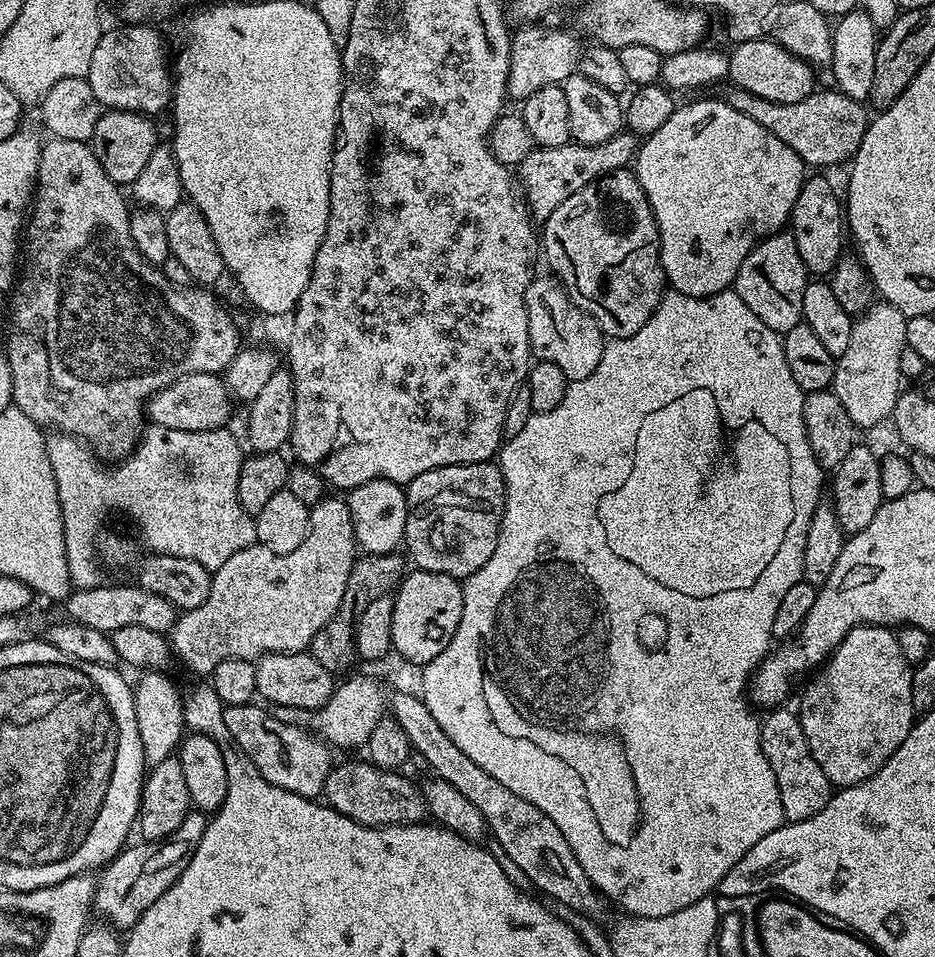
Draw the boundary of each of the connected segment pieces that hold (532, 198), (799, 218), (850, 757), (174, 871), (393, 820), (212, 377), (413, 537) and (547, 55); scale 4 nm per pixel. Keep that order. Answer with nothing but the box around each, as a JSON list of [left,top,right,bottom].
[[518,130,638,222],[790,175,846,274],[798,624,914,789],[95,810,209,930],[322,759,428,828],[146,372,233,430],[403,460,504,578],[508,22,582,102]]

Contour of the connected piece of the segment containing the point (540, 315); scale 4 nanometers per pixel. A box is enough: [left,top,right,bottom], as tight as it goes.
[526,275,606,382]

